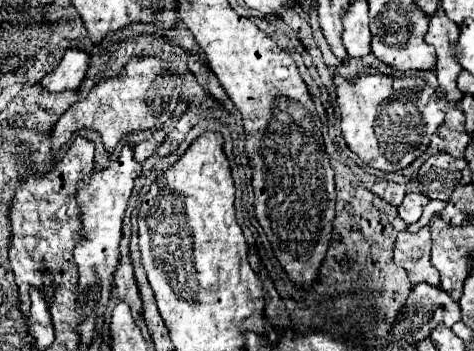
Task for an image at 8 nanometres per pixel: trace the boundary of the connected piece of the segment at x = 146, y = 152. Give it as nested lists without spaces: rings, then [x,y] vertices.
[[[158,129],[156,133],[152,133],[150,139],[142,141],[142,143],[138,143],[138,145],[134,147],[134,159],[136,159],[138,163],[142,163],[146,157],[150,157],[150,155],[154,153],[154,149],[162,143],[162,139],[164,139],[164,131]]]

